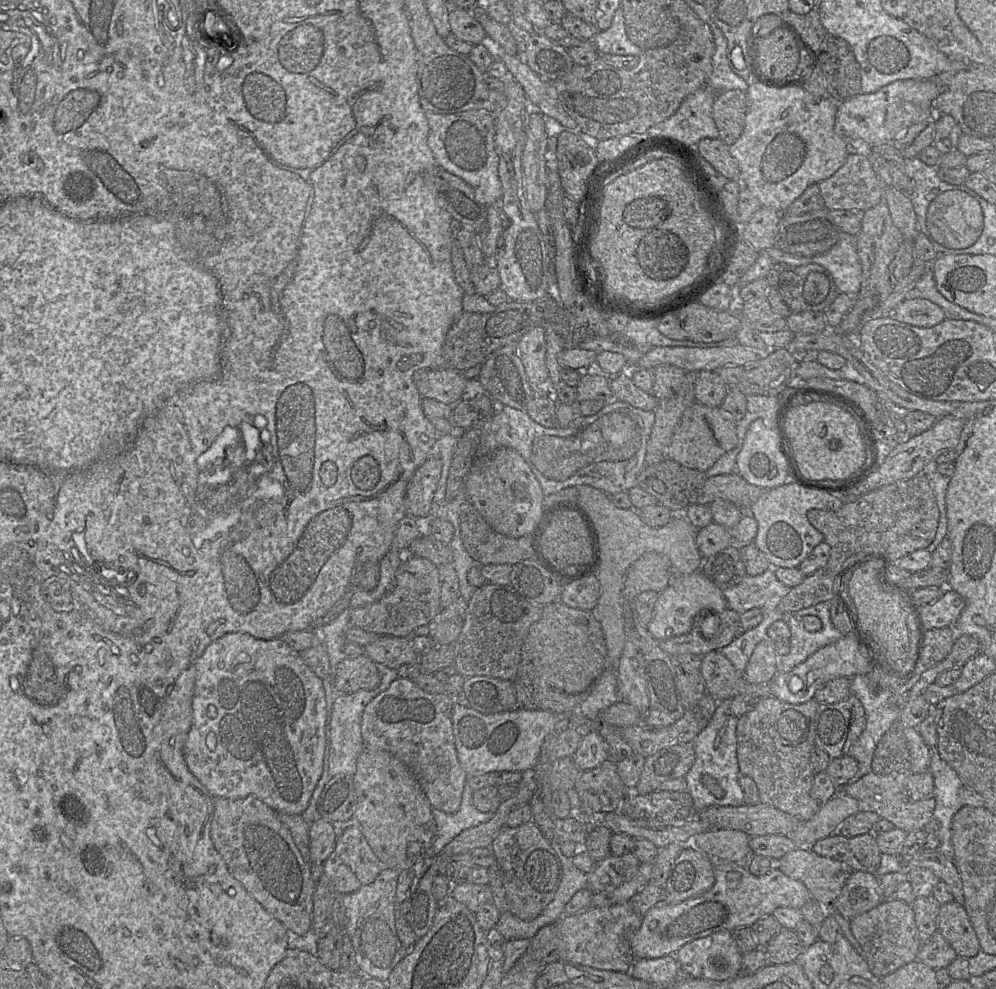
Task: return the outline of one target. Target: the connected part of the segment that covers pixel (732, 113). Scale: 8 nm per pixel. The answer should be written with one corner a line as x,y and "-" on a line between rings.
729,90
717,96
713,103
713,119
719,138
728,146
742,134
746,116
746,94

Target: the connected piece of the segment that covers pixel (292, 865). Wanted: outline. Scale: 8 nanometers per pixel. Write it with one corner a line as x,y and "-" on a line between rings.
251,795
238,799
215,798
210,836
230,874
267,912
298,936
311,928
316,878
312,873
312,865
303,859
289,829
279,819
278,812

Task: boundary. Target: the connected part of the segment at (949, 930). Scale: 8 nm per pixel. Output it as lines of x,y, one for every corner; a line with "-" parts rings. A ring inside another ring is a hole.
956,901
942,904
938,912
938,932
959,957
969,959
980,951
980,944
964,906

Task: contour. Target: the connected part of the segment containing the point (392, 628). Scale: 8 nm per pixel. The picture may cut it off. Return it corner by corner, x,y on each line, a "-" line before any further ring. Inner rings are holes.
417,556
405,557
395,573
394,586
381,599
350,613
351,627
358,627
380,637
407,637
416,628
428,625
441,610
441,585
438,567

